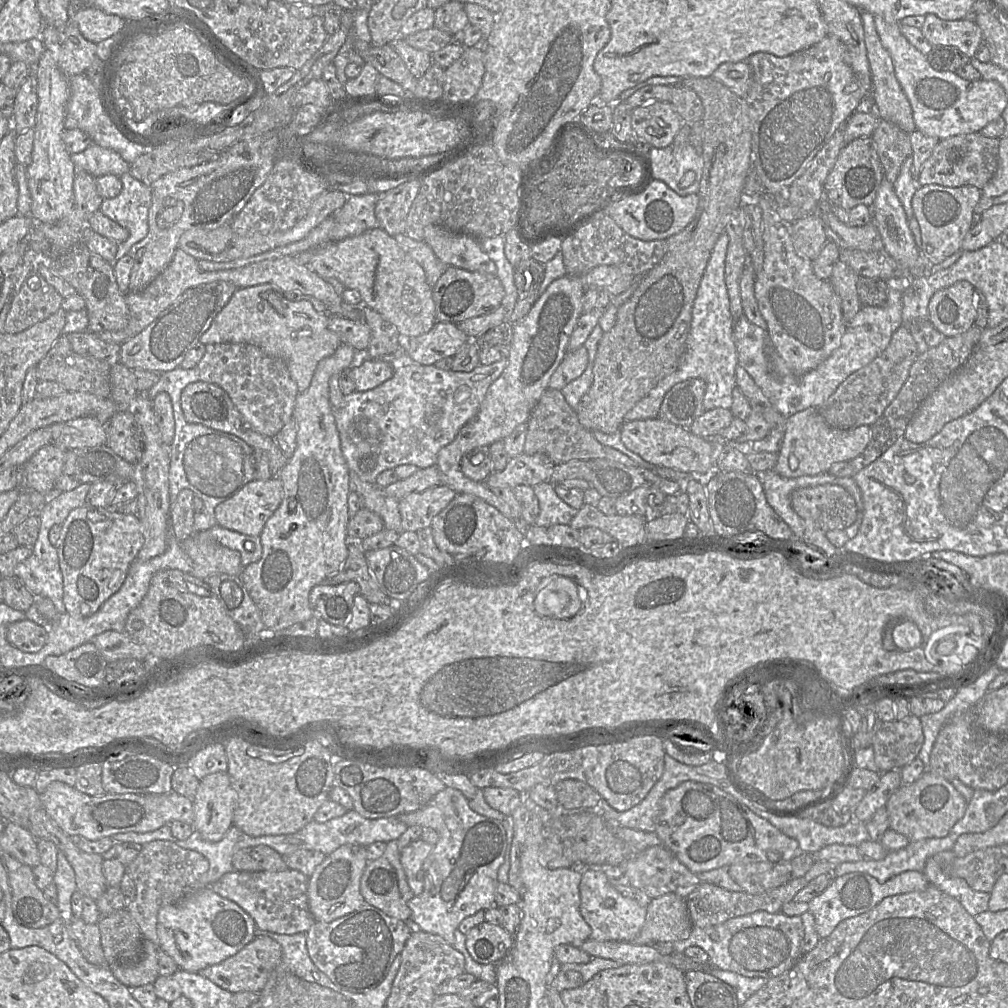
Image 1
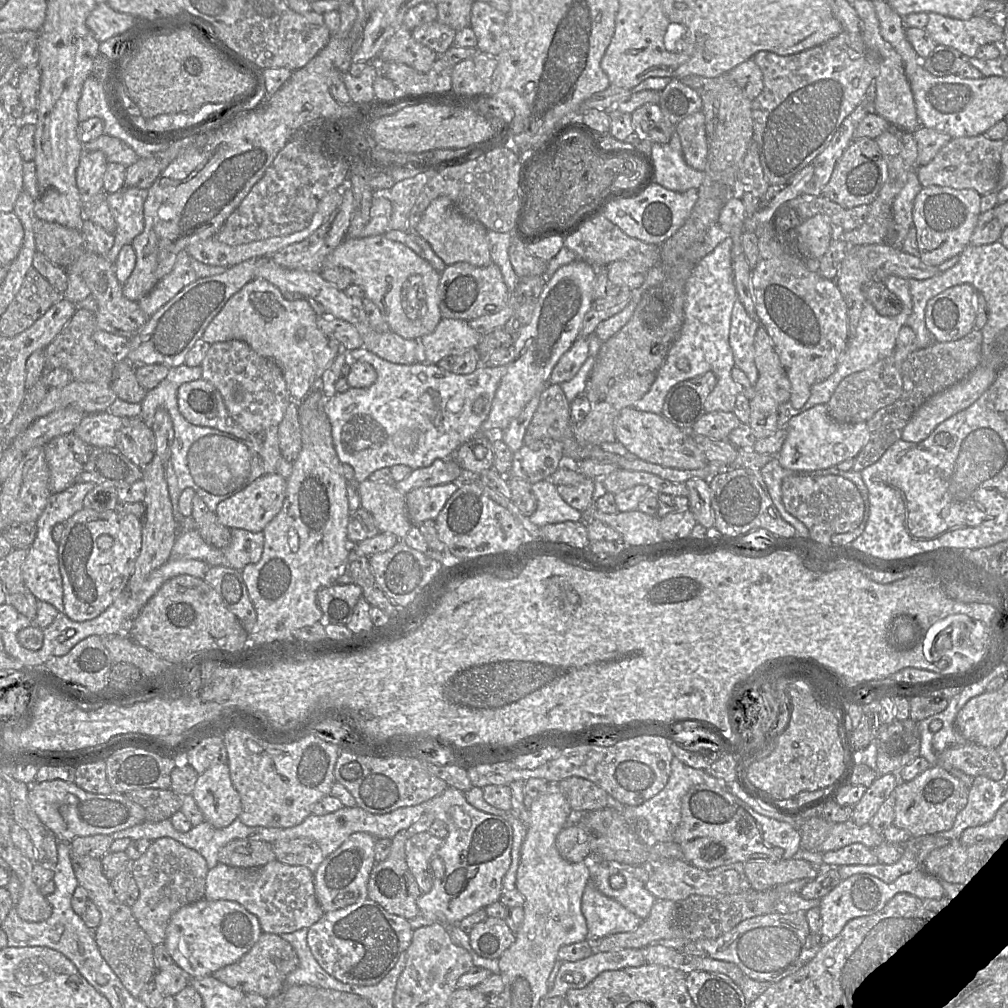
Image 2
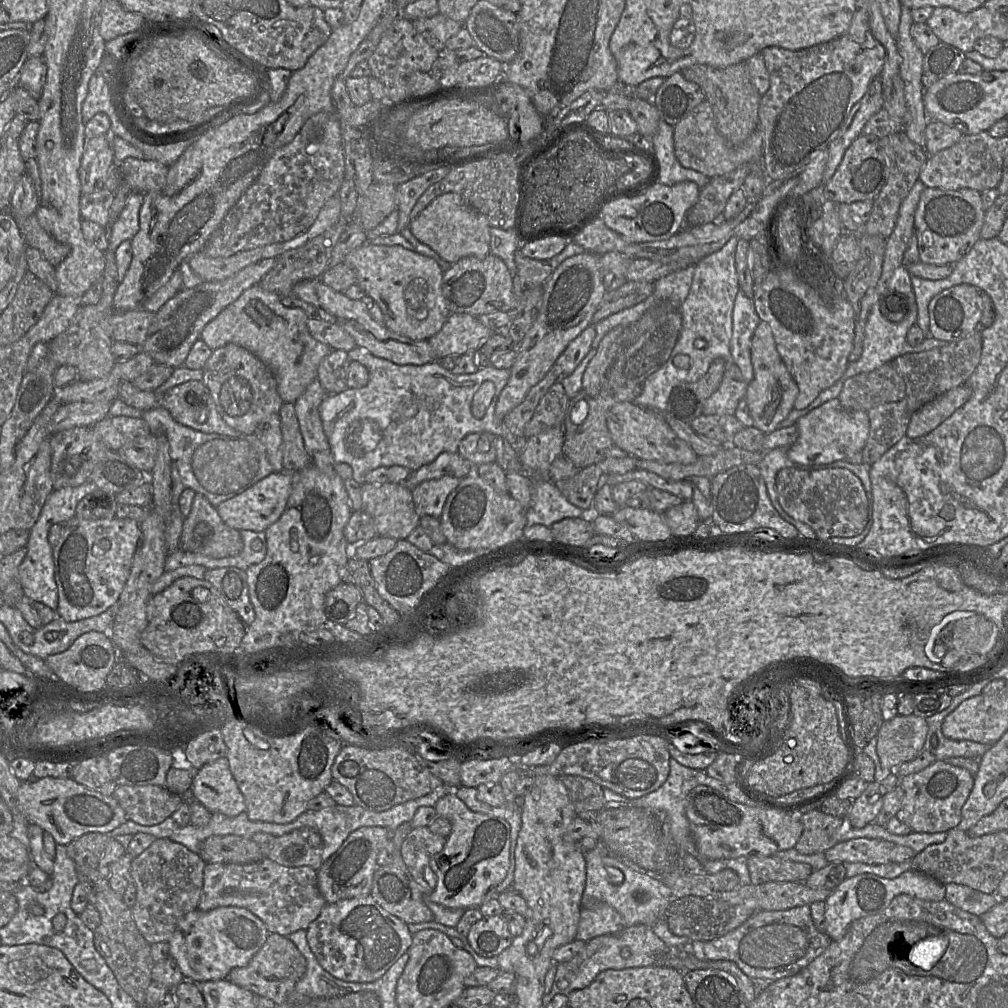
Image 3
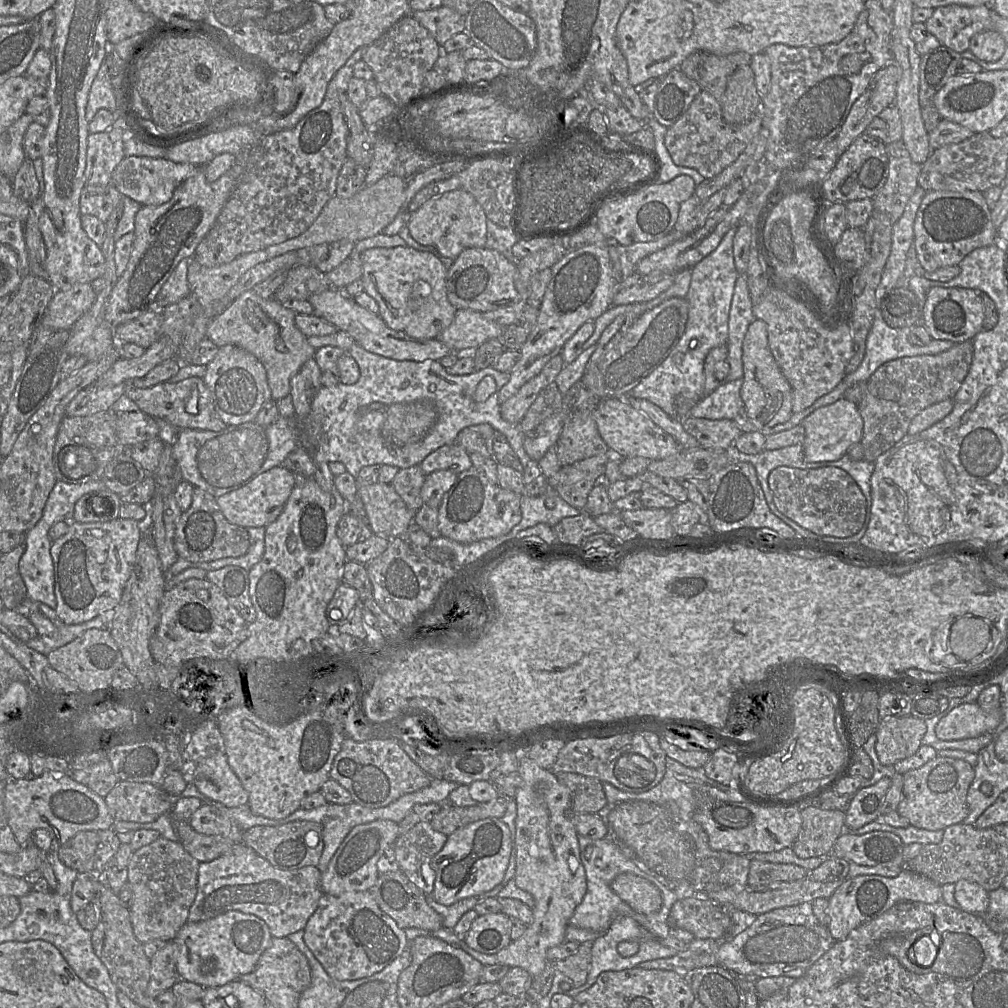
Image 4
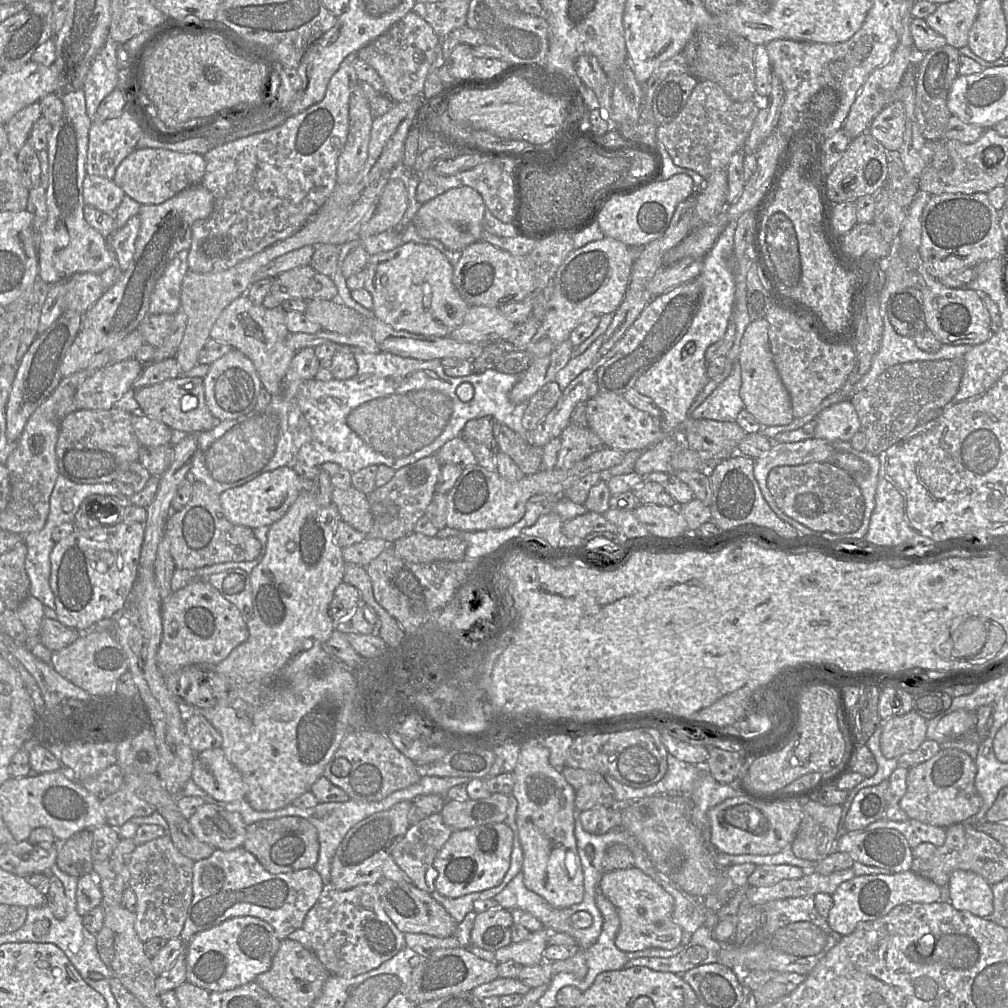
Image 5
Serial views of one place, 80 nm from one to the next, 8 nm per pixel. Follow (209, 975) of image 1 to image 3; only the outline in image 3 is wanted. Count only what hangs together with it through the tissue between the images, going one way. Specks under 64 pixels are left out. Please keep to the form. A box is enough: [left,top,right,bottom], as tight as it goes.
[226,933,306,1005]

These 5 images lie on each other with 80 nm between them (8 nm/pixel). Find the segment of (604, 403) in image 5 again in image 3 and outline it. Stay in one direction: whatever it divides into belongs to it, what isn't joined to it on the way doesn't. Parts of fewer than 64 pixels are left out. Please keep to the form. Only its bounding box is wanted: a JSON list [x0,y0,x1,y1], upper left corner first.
[606,402,699,465]

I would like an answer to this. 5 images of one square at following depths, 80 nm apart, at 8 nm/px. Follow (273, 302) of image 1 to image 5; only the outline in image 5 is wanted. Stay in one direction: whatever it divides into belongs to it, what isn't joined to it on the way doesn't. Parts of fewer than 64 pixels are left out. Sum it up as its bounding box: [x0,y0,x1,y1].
[210,294,296,395]

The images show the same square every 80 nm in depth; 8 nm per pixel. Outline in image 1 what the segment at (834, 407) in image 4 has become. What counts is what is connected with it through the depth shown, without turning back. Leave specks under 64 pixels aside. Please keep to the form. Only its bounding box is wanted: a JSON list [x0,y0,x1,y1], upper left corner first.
[774,407,870,478]

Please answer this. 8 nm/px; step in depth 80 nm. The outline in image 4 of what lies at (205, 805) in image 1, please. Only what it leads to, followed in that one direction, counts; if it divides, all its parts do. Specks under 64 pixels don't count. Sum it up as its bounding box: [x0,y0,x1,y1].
[187,753,248,807]

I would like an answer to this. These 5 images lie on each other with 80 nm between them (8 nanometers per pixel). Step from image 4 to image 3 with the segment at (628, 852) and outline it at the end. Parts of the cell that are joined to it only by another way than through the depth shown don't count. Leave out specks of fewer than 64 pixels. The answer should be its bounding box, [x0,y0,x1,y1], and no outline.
[582,842,691,949]

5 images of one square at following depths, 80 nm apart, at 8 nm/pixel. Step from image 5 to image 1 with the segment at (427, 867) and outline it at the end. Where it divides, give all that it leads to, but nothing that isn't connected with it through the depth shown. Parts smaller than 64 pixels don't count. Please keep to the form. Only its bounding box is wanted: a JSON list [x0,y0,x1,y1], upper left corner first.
[401,838,434,896]

